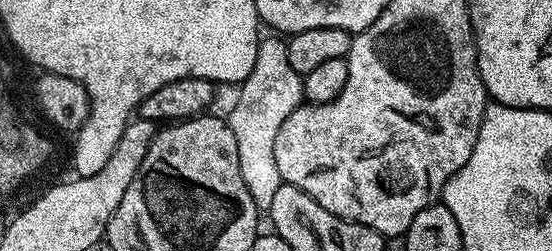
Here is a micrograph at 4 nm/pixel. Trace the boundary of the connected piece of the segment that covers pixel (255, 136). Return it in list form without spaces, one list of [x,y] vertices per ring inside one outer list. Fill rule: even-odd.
[[[265,40],[258,51],[258,59],[254,59],[254,71],[250,71],[238,92],[240,98],[226,120],[234,131],[234,139],[238,139],[238,163],[242,167],[246,191],[250,191],[257,209],[267,211],[282,183],[278,163],[274,163],[274,139],[278,127],[282,127],[282,123],[286,123],[288,116],[304,101],[304,82],[294,67],[290,67],[287,48],[282,47],[281,42],[279,45],[276,41]]]

